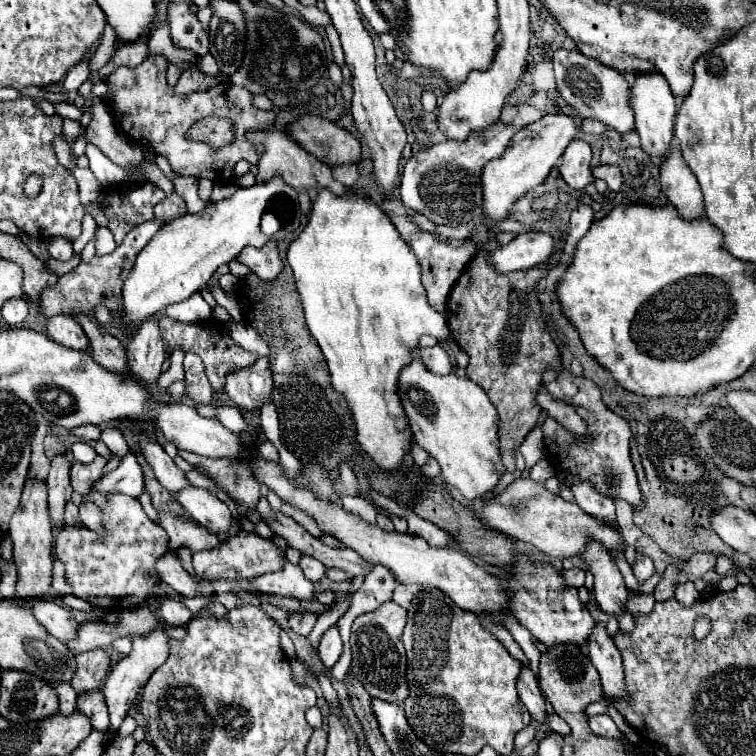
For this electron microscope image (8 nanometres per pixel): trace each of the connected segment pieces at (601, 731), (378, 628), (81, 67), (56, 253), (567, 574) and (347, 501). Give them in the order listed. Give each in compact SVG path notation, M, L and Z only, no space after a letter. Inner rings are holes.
M606 714L600 716L590 716L588 724L592 728L592 732L596 736L604 736L604 738L622 738L622 732L618 730L618 726L614 724L614 720Z
M394 600L384 602L372 612L360 614L350 632L352 648L352 672L362 682L372 698L380 698L390 704L402 704L408 696L406 686L406 654L402 644L402 630L406 626L406 610Z
M80 62L78 66L74 66L74 68L66 74L66 78L64 78L64 82L62 82L62 92L66 92L66 94L68 94L68 92L78 90L78 88L80 88L80 84L84 84L84 82L86 82L88 74L90 74L88 62Z
M52 238L48 244L46 244L50 256L54 256L56 260L62 260L62 262L68 262L72 256L74 256L74 250L72 250L72 242L66 240L66 238Z
M582 568L564 570L564 578L566 578L566 584L568 584L568 586L574 586L574 588L584 586L584 570L582 570Z
M340 494L340 504L344 506L344 510L350 510L352 514L364 518L366 524L376 524L376 508L370 502L366 502L364 498Z

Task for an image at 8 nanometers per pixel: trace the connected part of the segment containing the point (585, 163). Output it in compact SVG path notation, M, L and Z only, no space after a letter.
M572 140L568 144L560 160L560 174L570 188L582 190L594 182L594 176L590 172L590 160L592 160L592 150L586 142Z

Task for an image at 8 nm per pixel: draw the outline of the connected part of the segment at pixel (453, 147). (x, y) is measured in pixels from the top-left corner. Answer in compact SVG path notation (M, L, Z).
M498 122L496 126L492 126L490 132L486 132L484 140L474 134L466 142L454 144L454 140L446 140L442 144L420 150L412 158L408 158L404 164L402 182L400 182L402 202L436 224L458 226L458 224L468 224L474 218L480 218L482 188L478 178L482 174L482 166L488 160L498 158L506 150L514 132L516 132L514 124Z

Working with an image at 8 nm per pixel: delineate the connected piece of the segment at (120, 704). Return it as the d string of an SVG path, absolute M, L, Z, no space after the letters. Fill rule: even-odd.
M162 622L160 626L156 626L154 630L150 630L148 634L130 634L132 640L132 652L128 656L124 656L108 674L108 678L104 680L104 696L106 696L106 704L110 710L110 728L116 732L128 712L128 708L134 704L138 690L148 682L148 678L154 674L156 668L160 668L168 654L170 654L170 634L168 634L168 624Z

